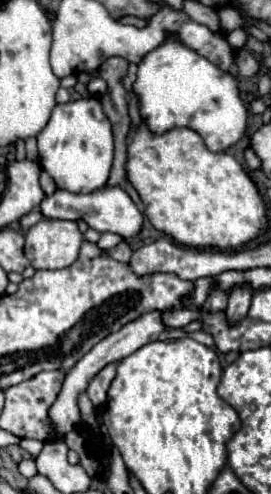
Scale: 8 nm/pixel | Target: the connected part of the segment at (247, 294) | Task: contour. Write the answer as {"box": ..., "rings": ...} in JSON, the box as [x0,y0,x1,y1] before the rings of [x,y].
{"box":[226,285,252,323],"rings":[[[238,285],[230,291],[230,301],[228,301],[228,309],[226,309],[230,323],[240,321],[248,313],[250,299],[252,299],[252,289],[248,285]]]}

